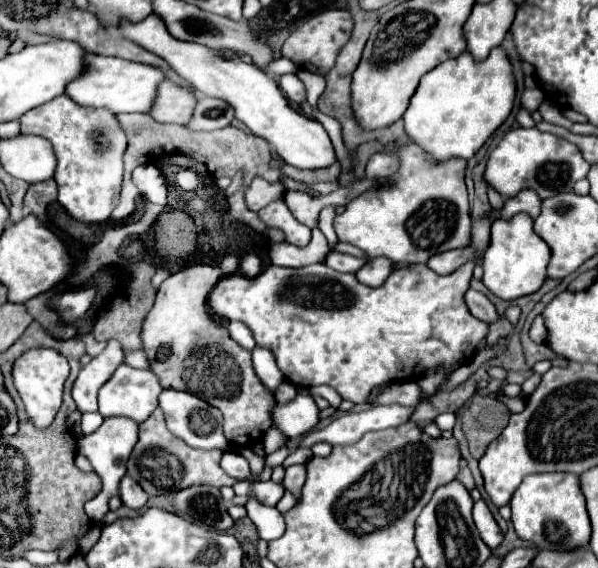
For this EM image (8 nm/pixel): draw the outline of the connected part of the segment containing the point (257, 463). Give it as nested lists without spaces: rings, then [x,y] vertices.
[[[241,449],[241,453],[249,459],[249,465],[251,465],[251,471],[253,471],[253,475],[261,475],[261,471],[263,471],[263,467],[265,467],[265,461],[261,459],[261,457],[255,457],[255,453],[251,453],[251,449]]]

